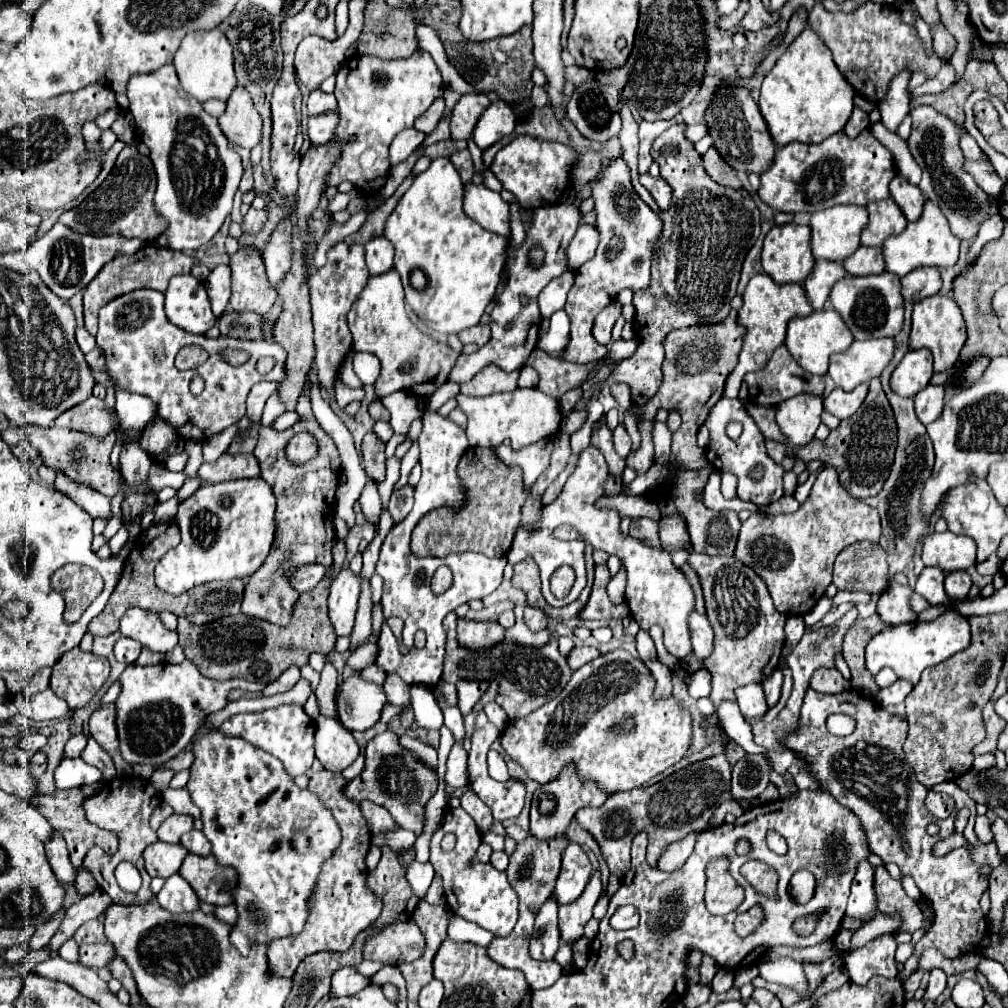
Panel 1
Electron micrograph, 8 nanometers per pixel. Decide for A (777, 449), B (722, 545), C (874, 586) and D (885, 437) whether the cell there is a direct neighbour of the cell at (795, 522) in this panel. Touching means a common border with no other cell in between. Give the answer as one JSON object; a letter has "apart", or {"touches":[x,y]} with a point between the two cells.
{"A":"apart","B":{"touches":[737,538]},"C":{"touches":[843,549]},"D":{"touches":[842,485]}}

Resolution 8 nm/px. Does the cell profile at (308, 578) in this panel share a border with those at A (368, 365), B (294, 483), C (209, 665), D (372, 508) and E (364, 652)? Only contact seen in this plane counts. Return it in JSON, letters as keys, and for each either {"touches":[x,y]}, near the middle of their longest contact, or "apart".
{"A":"apart","B":{"touches":[302,568]},"C":{"touches":[316,585]},"D":"apart","E":"apart"}

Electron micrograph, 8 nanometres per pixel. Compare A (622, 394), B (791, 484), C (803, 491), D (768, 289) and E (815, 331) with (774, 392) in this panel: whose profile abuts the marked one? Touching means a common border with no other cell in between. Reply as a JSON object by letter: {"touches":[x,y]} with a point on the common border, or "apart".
{"A":"apart","B":"apart","C":"apart","D":{"touches":[764,365]},"E":{"touches":[799,364]}}

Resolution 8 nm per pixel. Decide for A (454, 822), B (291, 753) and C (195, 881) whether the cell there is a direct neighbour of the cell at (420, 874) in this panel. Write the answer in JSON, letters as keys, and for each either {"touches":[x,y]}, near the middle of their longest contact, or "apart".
{"A":{"touches":[432,866]},"B":"apart","C":"apart"}

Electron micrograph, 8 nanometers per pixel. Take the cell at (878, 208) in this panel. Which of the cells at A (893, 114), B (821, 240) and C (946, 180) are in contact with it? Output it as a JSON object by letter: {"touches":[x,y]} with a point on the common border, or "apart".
{"A":"apart","B":{"touches":[866,225]},"C":"apart"}

